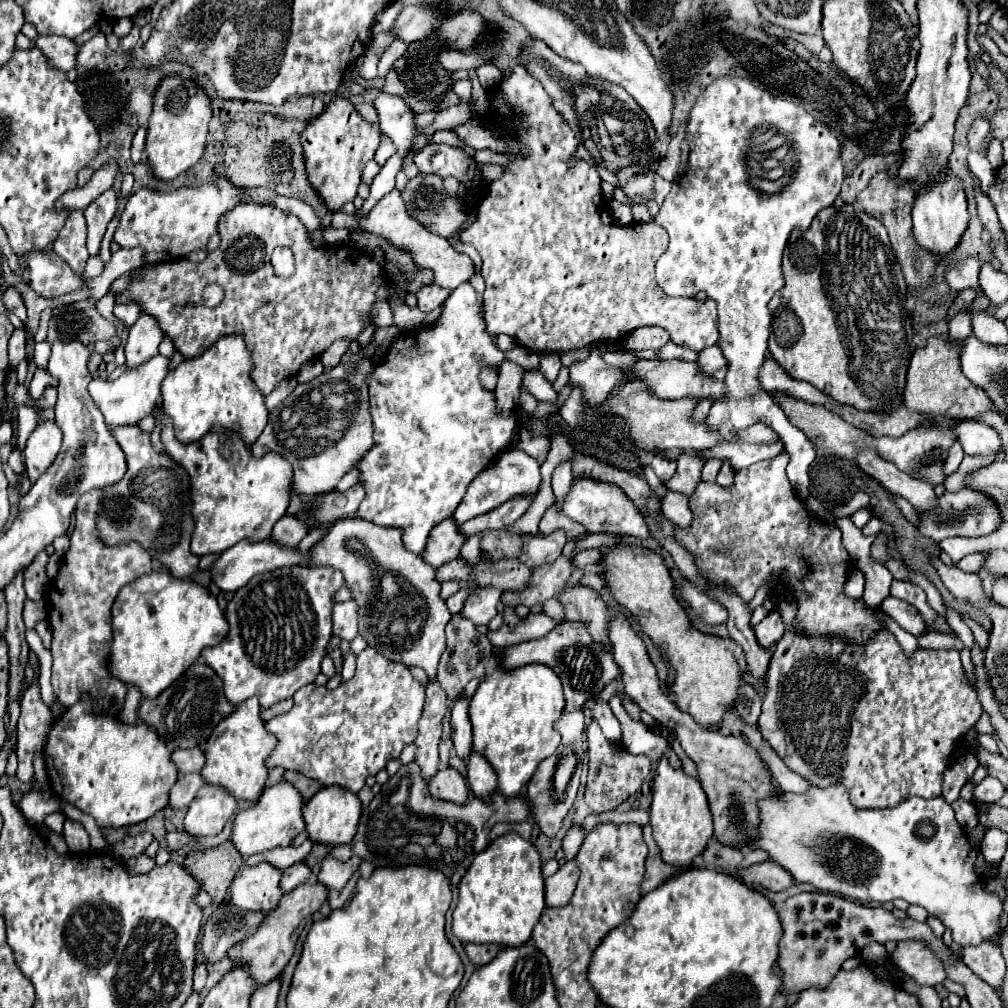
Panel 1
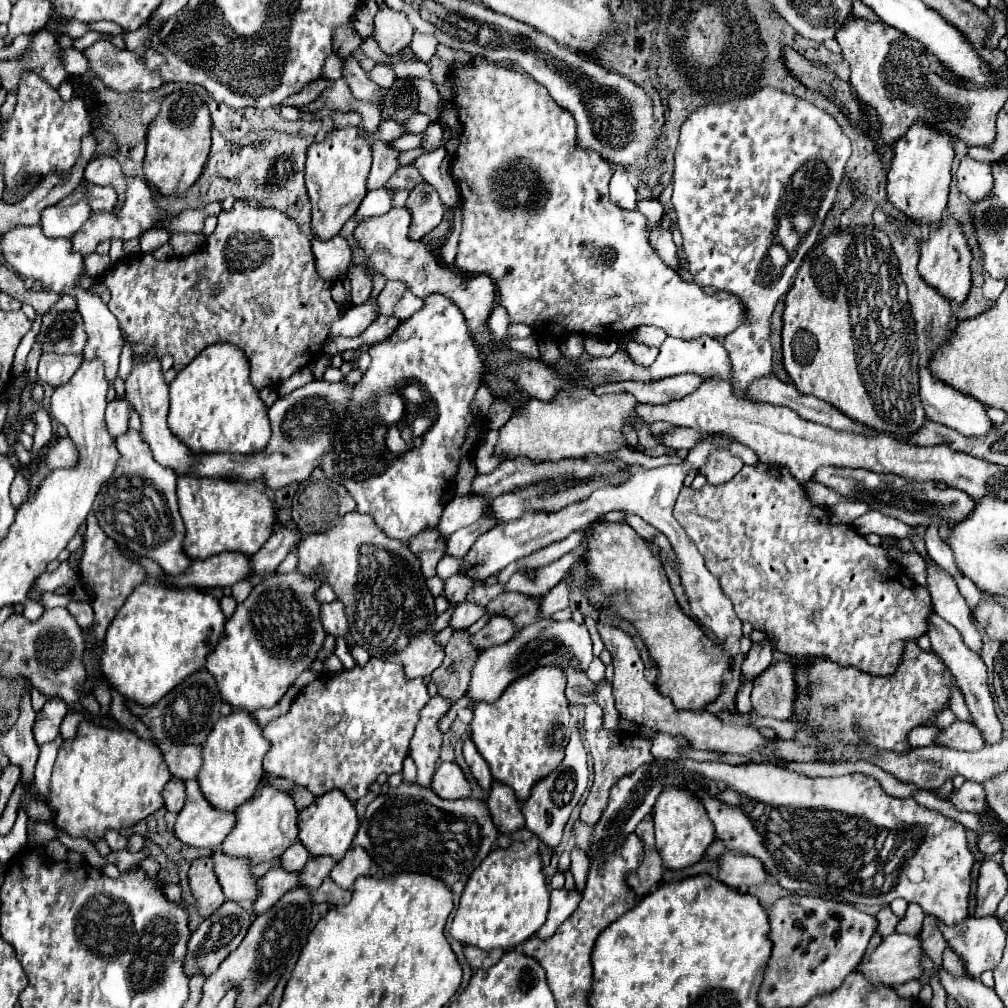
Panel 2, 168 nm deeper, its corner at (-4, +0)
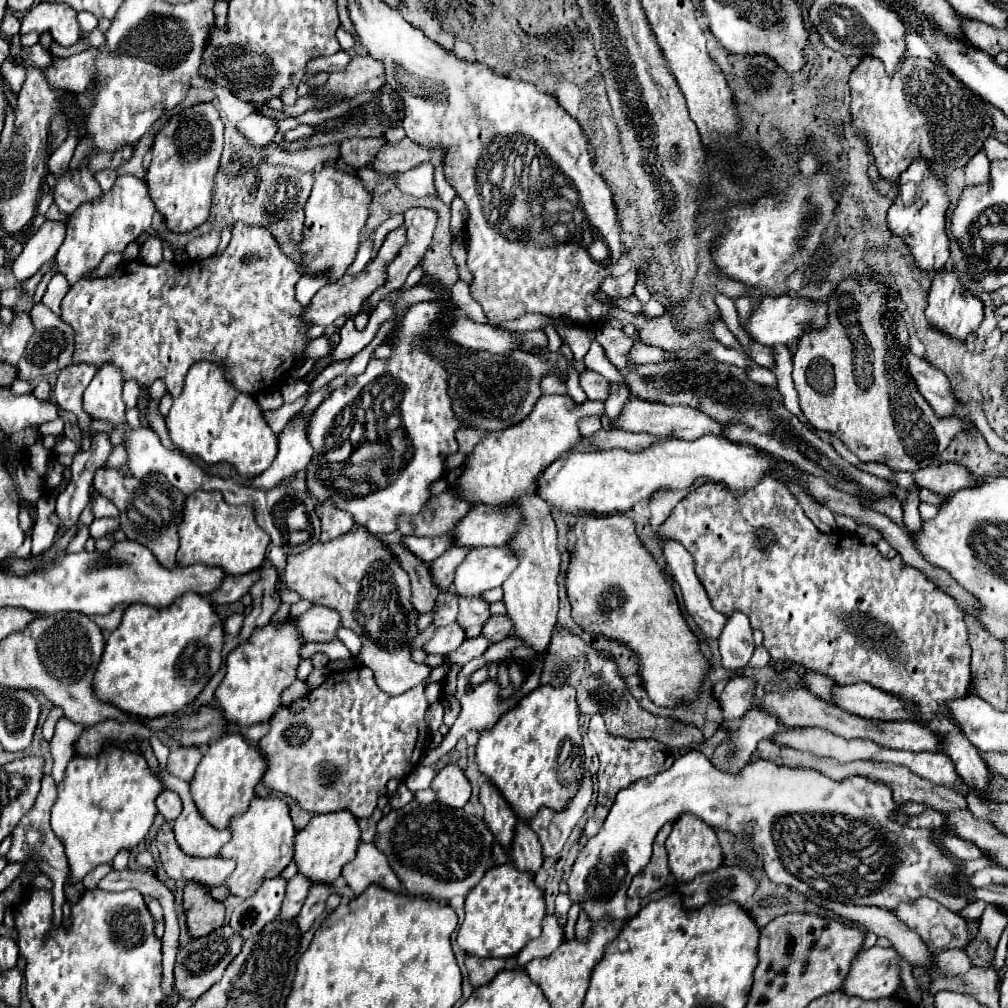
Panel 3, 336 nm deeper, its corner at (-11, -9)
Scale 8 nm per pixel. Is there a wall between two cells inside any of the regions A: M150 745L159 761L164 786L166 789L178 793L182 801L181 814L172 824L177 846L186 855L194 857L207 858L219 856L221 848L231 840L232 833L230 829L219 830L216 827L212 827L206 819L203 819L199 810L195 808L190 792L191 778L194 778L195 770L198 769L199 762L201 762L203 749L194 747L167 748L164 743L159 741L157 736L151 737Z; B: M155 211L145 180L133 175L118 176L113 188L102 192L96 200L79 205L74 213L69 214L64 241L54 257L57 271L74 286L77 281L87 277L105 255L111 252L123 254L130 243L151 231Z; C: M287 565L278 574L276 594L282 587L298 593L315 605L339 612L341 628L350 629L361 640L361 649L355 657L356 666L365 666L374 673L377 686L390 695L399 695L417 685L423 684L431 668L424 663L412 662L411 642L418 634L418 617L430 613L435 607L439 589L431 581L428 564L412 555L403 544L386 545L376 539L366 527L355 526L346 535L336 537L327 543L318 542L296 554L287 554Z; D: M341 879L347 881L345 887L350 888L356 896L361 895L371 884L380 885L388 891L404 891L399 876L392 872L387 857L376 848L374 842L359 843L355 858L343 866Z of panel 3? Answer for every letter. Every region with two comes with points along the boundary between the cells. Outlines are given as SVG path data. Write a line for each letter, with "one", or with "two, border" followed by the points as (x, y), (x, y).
A: two, border (170, 748), (166, 757), (165, 769), (174, 776), (189, 782)
B: one
C: two, border (385, 546), (408, 576), (410, 603), (414, 610), (420, 613)
D: one

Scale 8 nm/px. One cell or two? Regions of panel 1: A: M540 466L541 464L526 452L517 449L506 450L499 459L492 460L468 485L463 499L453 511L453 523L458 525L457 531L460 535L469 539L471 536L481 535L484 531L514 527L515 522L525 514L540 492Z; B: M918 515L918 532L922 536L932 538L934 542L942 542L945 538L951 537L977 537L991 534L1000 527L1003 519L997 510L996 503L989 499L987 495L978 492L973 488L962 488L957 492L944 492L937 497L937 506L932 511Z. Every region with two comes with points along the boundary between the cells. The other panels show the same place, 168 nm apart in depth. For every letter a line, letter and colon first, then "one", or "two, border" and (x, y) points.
A: two, border (532, 499), (528, 496), (520, 495), (458, 525)
B: one

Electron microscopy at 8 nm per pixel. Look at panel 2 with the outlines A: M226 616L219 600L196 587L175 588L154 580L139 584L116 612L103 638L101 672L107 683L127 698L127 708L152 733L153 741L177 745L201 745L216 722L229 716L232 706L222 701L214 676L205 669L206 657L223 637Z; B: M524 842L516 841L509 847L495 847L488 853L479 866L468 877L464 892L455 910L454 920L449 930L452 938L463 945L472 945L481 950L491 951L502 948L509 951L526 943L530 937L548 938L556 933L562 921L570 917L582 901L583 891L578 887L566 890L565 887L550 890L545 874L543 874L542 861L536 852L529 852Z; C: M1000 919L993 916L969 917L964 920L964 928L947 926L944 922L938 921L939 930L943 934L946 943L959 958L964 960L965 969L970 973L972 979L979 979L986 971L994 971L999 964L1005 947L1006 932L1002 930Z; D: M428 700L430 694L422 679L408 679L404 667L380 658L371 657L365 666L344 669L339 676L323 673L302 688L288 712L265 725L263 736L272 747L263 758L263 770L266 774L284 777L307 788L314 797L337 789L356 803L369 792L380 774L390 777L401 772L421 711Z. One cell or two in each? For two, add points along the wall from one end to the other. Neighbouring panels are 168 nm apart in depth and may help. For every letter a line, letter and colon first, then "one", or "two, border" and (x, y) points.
A: two, border (204, 668), (190, 673), (167, 694), (150, 705), (144, 706), (133, 700), (128, 702)
B: two, border (550, 890), (546, 919), (537, 929), (535, 936)
C: one
D: one

